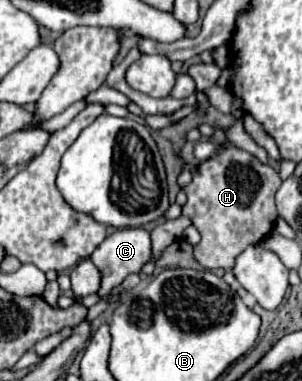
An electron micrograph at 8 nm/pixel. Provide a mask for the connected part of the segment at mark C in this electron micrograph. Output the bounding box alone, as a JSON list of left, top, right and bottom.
[91,228,151,294]

